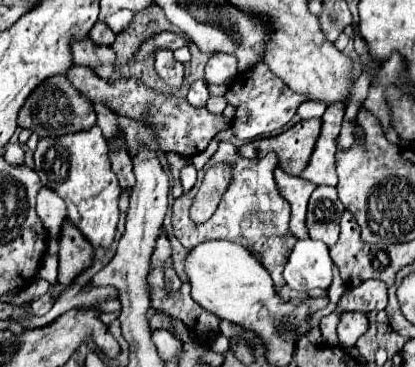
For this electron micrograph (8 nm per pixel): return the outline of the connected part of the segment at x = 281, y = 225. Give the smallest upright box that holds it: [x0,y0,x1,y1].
[171,142,297,290]

